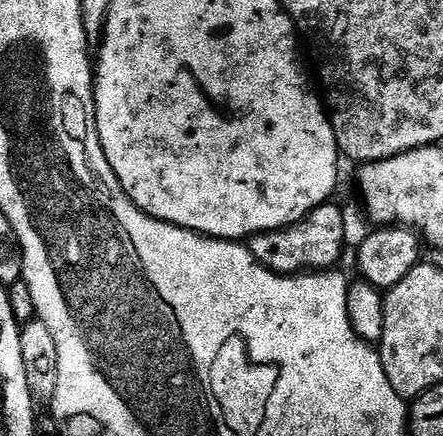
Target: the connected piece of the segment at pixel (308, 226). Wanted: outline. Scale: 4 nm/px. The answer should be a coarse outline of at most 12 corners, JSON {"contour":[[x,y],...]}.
{"contour":[[327,201],[248,246],[277,275],[329,271],[346,219]]}

